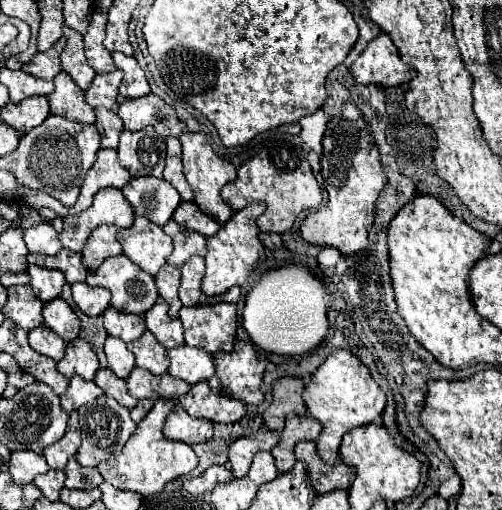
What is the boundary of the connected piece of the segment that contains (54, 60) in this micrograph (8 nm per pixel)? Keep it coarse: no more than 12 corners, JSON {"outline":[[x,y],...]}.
{"outline":[[66,38],[38,52],[22,70],[52,80],[62,70]]}

